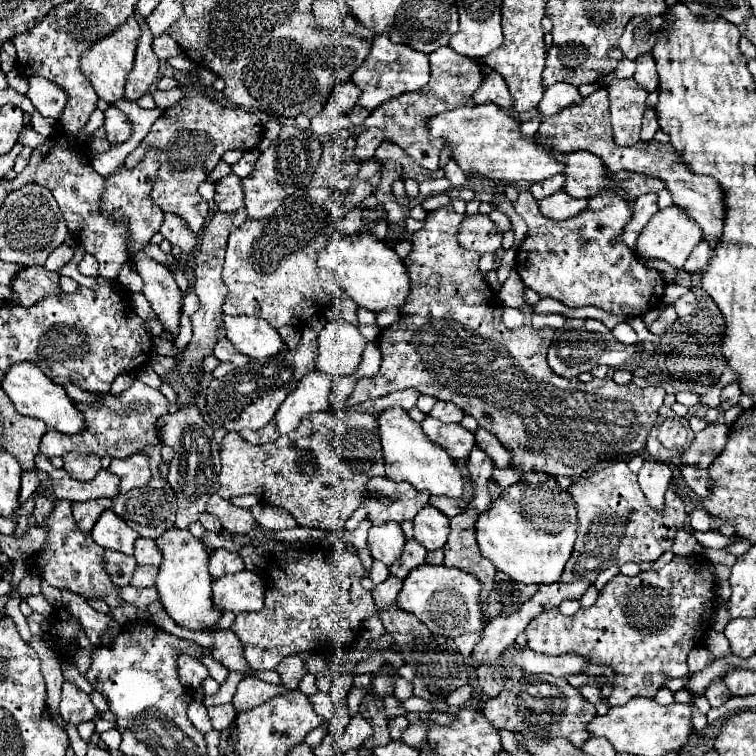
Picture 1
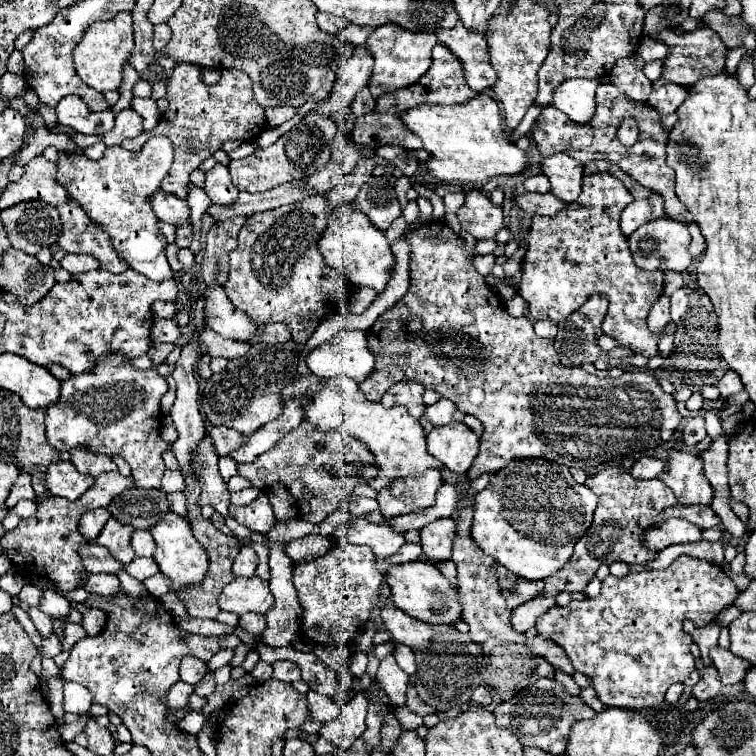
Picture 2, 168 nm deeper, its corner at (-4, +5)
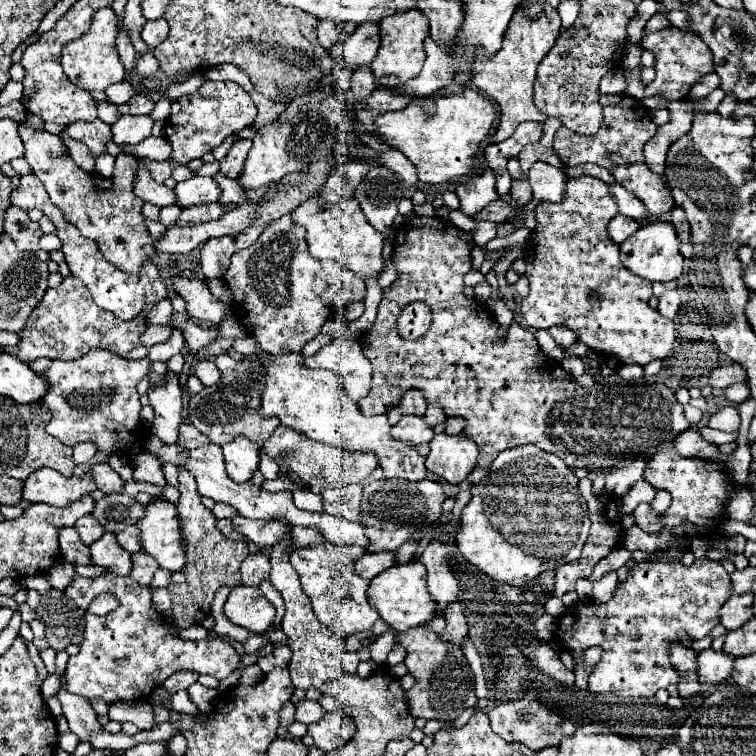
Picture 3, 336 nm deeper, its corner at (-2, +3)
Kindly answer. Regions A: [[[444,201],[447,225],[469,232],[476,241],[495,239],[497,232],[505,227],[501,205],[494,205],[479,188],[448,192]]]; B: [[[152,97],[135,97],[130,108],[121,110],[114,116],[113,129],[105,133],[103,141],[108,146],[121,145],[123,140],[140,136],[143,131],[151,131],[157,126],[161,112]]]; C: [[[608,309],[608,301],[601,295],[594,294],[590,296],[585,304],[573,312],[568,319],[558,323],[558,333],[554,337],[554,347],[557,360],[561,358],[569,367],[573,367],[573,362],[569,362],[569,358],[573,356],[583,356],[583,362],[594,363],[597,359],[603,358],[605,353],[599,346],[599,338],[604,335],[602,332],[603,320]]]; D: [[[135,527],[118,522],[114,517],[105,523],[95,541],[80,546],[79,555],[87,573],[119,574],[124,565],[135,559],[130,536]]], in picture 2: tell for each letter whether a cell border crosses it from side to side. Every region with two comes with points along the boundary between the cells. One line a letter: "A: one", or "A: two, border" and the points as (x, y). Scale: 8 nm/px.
A: two, border (465, 190), (464, 202), (456, 212), (458, 226)
B: two, border (130, 109), (134, 110), (141, 118), (144, 130)
C: one
D: two, border (93, 542), (106, 547), (119, 562), (124, 564)

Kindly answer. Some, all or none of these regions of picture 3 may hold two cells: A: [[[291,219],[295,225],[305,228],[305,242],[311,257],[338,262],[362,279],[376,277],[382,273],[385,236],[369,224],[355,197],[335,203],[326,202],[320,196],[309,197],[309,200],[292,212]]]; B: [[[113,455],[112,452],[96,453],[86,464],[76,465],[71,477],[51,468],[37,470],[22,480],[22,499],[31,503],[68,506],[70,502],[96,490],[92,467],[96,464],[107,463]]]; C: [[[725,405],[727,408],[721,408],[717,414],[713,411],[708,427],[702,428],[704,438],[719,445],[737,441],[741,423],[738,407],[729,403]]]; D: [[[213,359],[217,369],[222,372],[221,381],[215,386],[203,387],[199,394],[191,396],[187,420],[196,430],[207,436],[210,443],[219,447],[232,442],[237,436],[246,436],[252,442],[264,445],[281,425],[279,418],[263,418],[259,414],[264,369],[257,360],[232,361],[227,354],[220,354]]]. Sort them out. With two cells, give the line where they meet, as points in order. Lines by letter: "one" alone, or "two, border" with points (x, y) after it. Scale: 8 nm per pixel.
A: one
B: one
C: two, border (708, 427), (724, 431), (737, 431)
D: one

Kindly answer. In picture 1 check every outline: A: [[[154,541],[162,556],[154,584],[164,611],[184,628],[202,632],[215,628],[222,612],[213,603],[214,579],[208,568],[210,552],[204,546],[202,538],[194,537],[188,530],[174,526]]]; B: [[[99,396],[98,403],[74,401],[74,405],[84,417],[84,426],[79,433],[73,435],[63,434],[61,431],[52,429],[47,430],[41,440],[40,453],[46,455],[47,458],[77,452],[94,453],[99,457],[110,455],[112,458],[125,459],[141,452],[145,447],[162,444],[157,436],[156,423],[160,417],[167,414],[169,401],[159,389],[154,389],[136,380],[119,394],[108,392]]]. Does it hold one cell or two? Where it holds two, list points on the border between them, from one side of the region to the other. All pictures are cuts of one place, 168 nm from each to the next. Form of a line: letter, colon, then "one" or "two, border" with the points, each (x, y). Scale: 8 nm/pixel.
A: one
B: one

